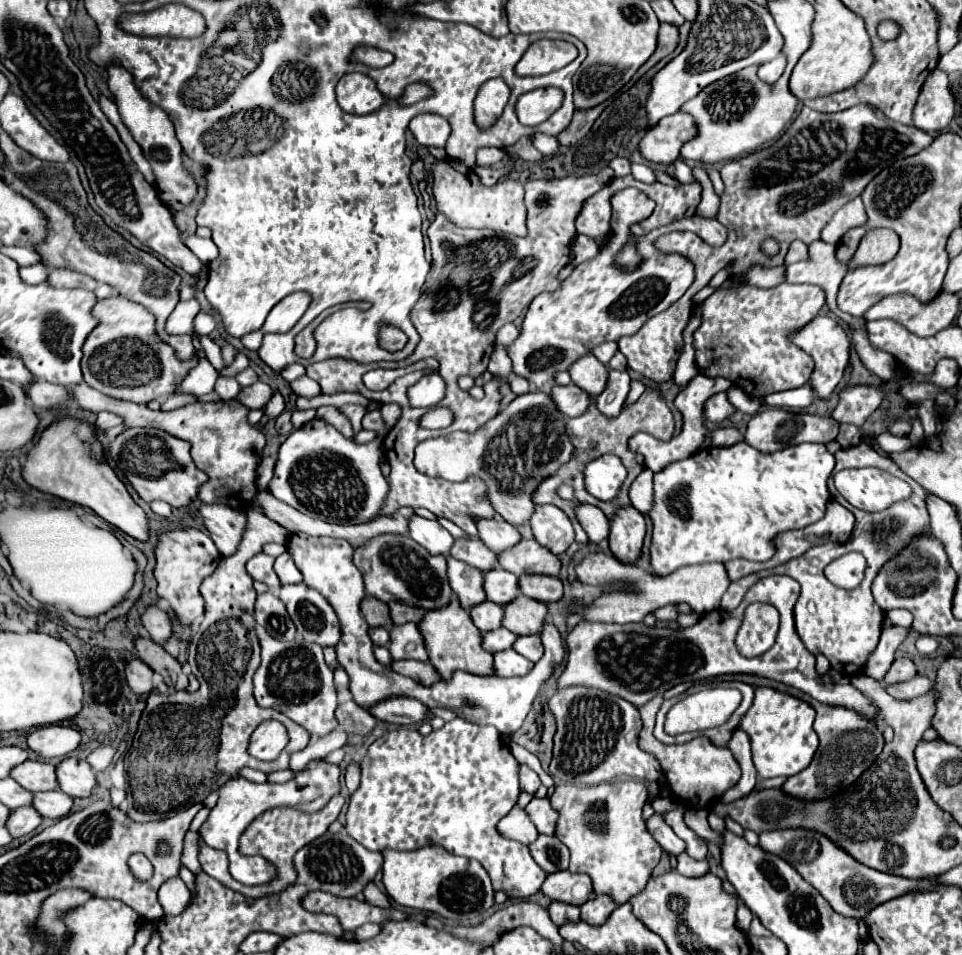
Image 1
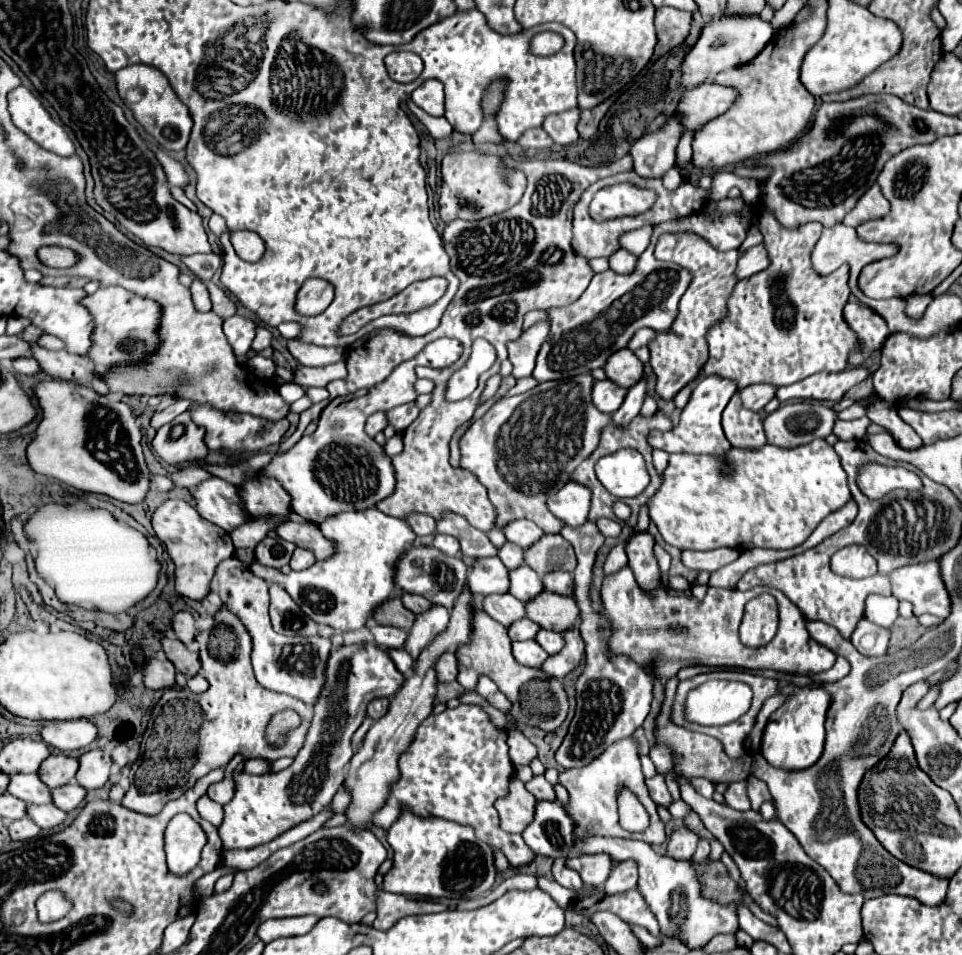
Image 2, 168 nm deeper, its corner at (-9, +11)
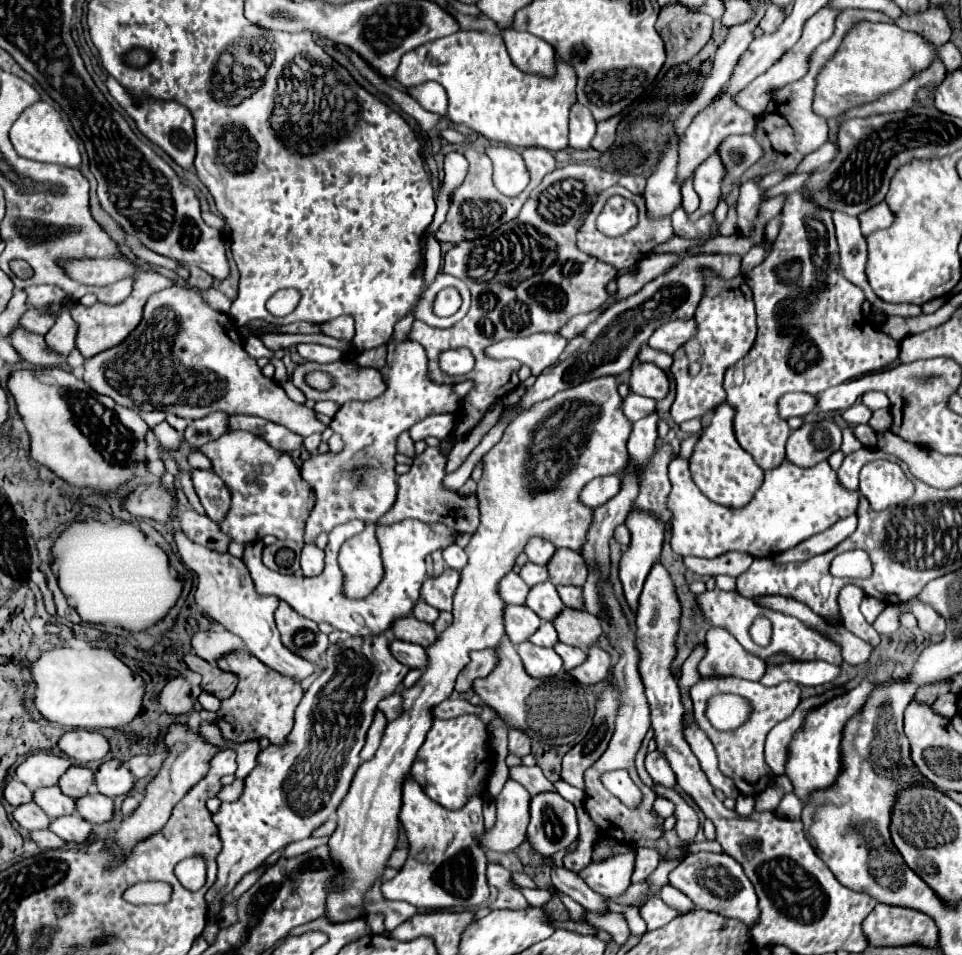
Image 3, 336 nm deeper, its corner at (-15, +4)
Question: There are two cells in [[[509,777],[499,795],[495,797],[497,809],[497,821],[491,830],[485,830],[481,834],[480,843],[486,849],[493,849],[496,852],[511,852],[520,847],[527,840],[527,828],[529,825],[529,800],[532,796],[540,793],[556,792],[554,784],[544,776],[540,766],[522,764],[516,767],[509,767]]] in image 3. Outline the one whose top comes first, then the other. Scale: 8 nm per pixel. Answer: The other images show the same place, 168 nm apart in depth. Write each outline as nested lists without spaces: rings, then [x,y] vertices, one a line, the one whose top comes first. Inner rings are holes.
[[[522,764],[516,767],[509,767],[509,777],[517,781],[528,790],[530,795],[534,796],[540,793],[556,792],[554,784],[544,776],[540,766],[530,766]]]
[[[508,778],[499,795],[495,797],[497,821],[491,830],[481,834],[480,843],[496,852],[511,852],[527,840],[529,825],[529,800],[532,795],[517,781]]]

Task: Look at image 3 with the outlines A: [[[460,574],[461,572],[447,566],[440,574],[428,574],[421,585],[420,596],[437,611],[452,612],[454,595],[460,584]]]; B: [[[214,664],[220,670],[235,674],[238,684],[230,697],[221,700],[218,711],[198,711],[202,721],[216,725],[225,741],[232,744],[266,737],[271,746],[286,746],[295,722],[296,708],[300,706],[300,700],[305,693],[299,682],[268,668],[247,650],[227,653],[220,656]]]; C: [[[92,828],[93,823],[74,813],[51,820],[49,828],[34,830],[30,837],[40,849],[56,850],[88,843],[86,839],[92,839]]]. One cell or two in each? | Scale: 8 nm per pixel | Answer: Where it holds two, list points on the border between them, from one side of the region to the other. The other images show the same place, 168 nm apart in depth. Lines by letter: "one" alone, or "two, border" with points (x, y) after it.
A: one
B: one
C: two, border (48, 828), (61, 837), (68, 845)

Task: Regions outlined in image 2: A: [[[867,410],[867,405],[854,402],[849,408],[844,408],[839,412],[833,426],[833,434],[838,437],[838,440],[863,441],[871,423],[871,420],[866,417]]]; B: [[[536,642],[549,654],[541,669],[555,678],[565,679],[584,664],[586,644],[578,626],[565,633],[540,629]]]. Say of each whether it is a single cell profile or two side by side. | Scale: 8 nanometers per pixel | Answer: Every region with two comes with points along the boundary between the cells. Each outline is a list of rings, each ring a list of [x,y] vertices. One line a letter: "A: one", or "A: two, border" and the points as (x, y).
A: two, border (865, 417), (860, 416), (847, 420), (837, 419)
B: two, border (563, 633), (563, 647), (555, 654), (549, 656)

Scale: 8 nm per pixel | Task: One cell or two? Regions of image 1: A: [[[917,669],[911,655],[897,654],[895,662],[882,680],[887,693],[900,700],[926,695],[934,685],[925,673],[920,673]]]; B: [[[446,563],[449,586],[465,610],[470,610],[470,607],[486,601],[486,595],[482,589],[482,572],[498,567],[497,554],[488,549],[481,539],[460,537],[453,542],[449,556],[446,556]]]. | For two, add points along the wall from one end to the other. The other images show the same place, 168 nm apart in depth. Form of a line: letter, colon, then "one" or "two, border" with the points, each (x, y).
A: two, border (918, 672), (906, 680), (885, 685)
B: two, border (449, 556), (466, 564), (482, 571)

